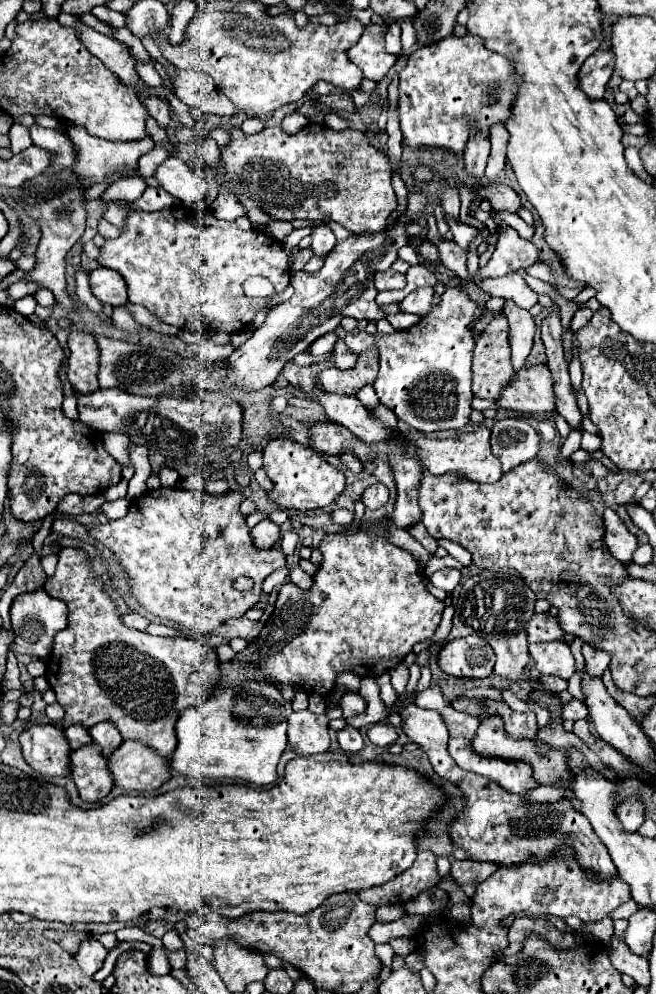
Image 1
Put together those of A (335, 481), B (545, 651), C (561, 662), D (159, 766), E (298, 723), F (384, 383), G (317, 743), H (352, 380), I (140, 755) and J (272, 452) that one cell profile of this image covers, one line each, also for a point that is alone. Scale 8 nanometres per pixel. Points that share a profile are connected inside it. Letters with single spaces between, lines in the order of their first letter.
A J
B C
D I
E G
F
H

